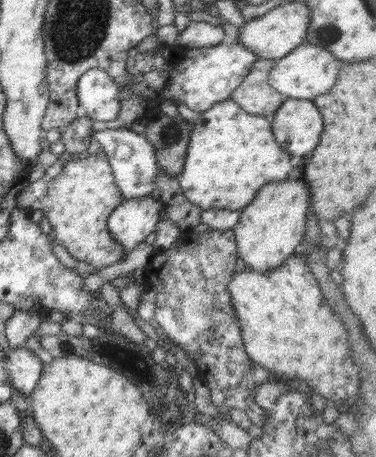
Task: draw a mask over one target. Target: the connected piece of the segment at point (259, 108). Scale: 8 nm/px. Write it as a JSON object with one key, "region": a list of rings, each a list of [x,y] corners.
{"region":[[[256,59],[244,82],[232,91],[230,98],[242,110],[270,120],[273,118],[273,114],[286,99],[268,83],[275,64],[274,59]]]}

